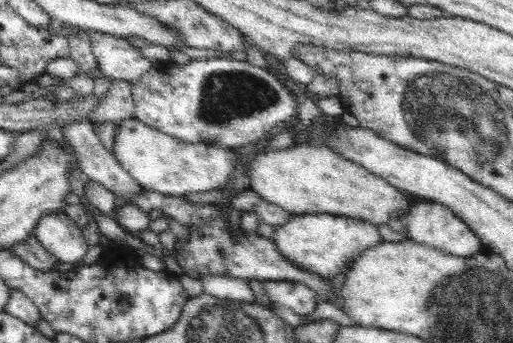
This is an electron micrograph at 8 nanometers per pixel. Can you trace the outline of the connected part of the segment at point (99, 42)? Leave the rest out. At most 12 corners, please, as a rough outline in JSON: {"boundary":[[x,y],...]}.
{"boundary":[[87,30],[102,76],[133,84],[153,68],[126,38]]}

